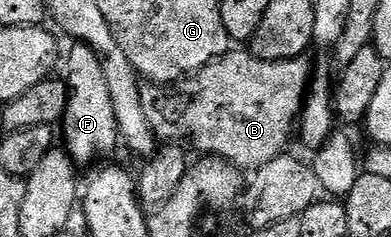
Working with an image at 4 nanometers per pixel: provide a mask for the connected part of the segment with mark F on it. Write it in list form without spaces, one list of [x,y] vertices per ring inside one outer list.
[[[82,44],[72,47],[71,71],[65,75],[68,96],[61,123],[62,145],[76,167],[83,168],[97,161],[102,154],[109,153],[115,145],[120,145],[121,139],[117,116],[113,112],[113,100],[109,96],[109,84],[105,84],[102,61],[96,58],[93,48]]]

